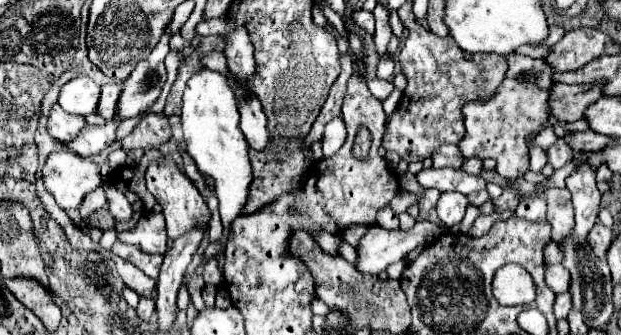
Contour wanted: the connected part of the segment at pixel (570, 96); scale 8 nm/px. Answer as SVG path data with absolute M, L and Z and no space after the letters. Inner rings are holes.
M553 84L551 102L547 104L559 122L575 122L583 118L583 110L597 98L601 98L597 84Z

